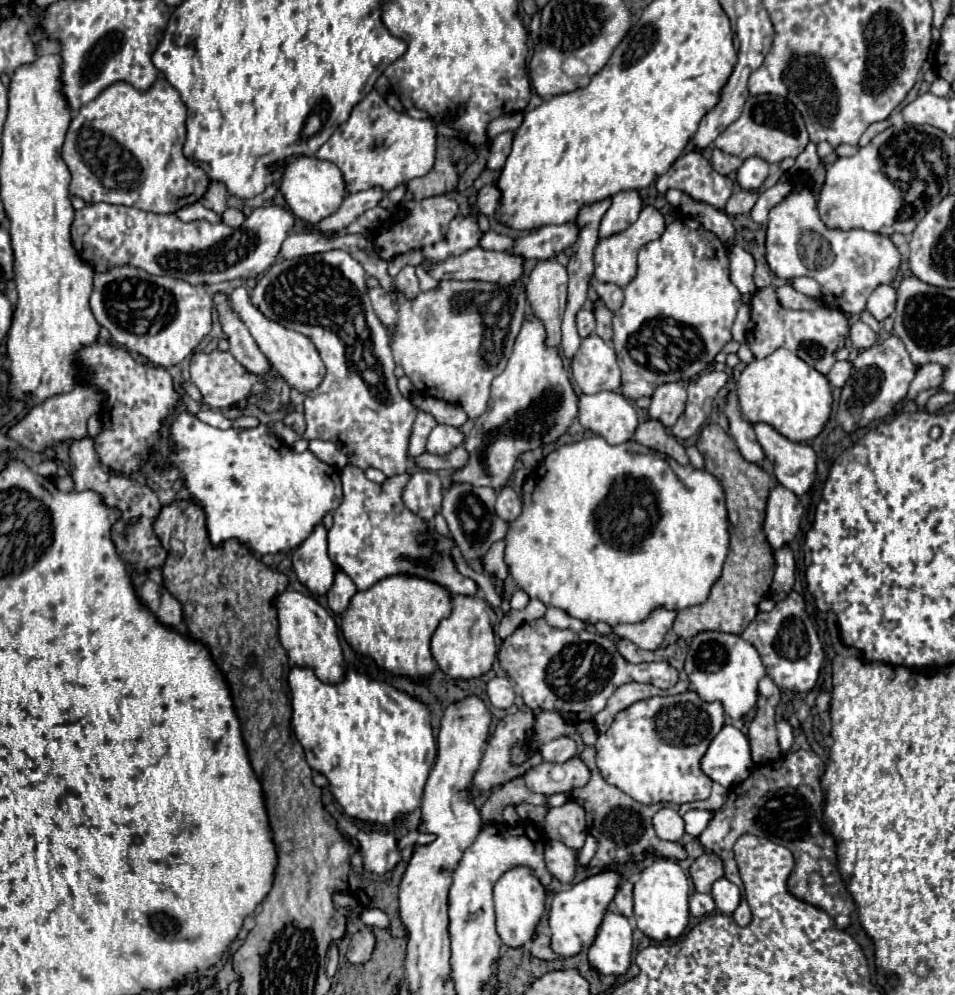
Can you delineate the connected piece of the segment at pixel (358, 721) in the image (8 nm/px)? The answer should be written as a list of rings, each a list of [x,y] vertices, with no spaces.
[[[294,666],[288,676],[292,690],[292,728],[304,746],[312,770],[324,774],[330,782],[330,792],[356,820],[390,826],[400,814],[410,814],[420,806],[422,790],[436,760],[436,742],[430,726],[430,710],[410,698],[408,694],[392,688],[386,682],[370,680],[358,672],[346,672],[338,686],[320,682],[310,668]]]

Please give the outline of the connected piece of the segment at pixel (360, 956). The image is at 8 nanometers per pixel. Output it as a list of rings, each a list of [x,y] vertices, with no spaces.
[[[362,930],[362,932],[356,932],[352,936],[352,942],[350,942],[350,948],[346,952],[346,958],[348,962],[352,964],[364,964],[366,960],[370,960],[372,956],[372,950],[374,950],[374,936],[372,932],[368,930]]]

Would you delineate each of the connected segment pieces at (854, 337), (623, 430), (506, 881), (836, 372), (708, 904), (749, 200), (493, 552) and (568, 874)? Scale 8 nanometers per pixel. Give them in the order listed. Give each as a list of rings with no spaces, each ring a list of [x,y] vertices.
[[[854,320],[850,326],[850,340],[852,340],[854,348],[864,350],[864,348],[870,348],[876,344],[878,334],[872,332],[872,328],[868,324],[864,324],[862,320]]]
[[[620,392],[582,394],[578,402],[578,420],[586,430],[602,436],[608,444],[628,442],[638,426],[634,406]]]
[[[528,868],[508,870],[494,886],[494,904],[496,904],[496,928],[504,946],[520,948],[536,936],[536,926],[544,914],[544,886]]]
[[[848,360],[836,362],[836,364],[832,366],[830,374],[828,374],[828,382],[830,382],[832,386],[836,386],[836,388],[842,388],[844,382],[848,380],[848,376],[850,376],[850,370],[852,370],[852,364],[850,364]]]
[[[696,892],[696,894],[690,896],[690,914],[692,916],[700,918],[700,916],[706,916],[706,914],[712,914],[714,910],[716,910],[716,906],[714,906],[714,900],[712,900],[710,894]]]
[[[738,188],[730,196],[724,212],[730,214],[730,216],[734,216],[734,214],[746,214],[746,212],[752,210],[756,198],[758,198],[758,190],[742,190],[742,188]]]
[[[498,540],[490,546],[486,558],[484,558],[484,566],[486,566],[486,572],[496,576],[498,580],[504,580],[508,576],[508,566],[504,562],[504,540]]]
[[[550,840],[546,844],[544,860],[546,860],[548,872],[556,880],[560,880],[562,884],[570,884],[574,880],[574,874],[576,874],[576,852],[570,850],[568,846],[564,846],[562,842]]]

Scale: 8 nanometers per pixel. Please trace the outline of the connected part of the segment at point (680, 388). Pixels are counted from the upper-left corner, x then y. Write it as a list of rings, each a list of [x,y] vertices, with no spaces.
[[[670,382],[658,386],[652,394],[652,404],[648,408],[648,416],[660,420],[664,426],[672,428],[678,416],[684,412],[686,404],[686,388],[682,382]]]

